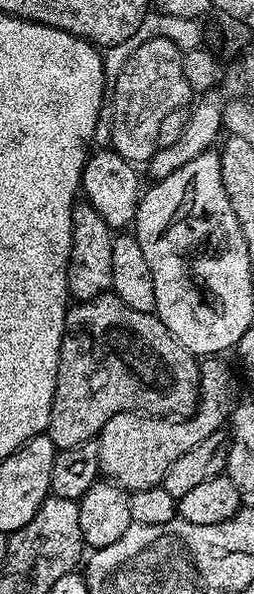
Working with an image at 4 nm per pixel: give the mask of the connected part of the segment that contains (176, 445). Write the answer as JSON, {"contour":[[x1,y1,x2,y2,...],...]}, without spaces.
{"contour":[[207,356,199,362,199,403,192,414,178,420,138,412,113,416,97,435,100,471,128,492,161,486,165,472,169,472,177,456,185,456,185,452,201,444,205,436,218,434,228,425,237,397,235,374,223,361,219,356]]}

